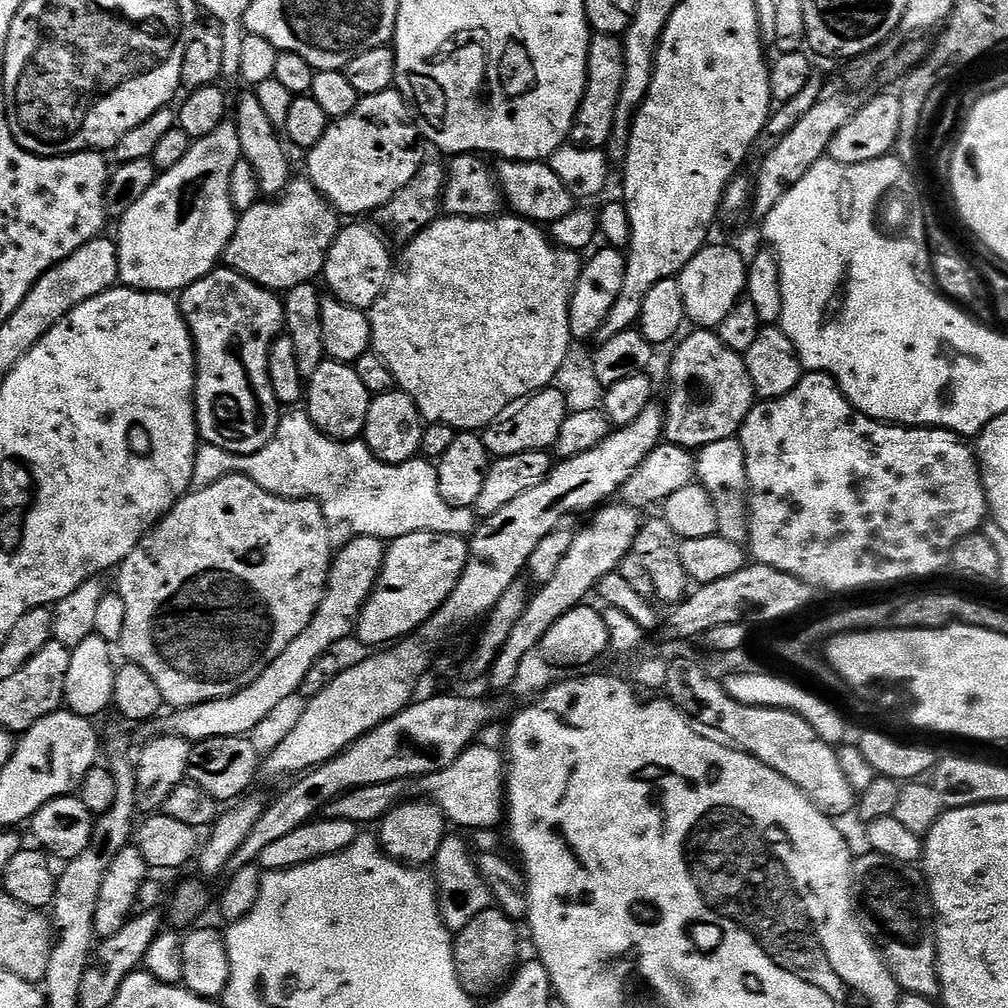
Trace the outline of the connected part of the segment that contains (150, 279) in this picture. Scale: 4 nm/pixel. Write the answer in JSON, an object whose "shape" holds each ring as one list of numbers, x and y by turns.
{"shape":[[225,122,218,126,218,130,214,130,214,134,206,134,206,138,193,142,186,154,186,158,182,158,182,162,178,162,178,166,174,166,170,170,160,172,157,175,154,186,150,186,150,190,146,190,146,194,142,194,142,198,138,198,138,202,134,202,134,206,130,206,130,210,126,210,126,214,119,217,118,224,120,224,120,229,114,233,116,249,118,250,119,283,123,287,137,288,140,292,179,294,184,289,189,288,194,282,198,282,198,278,210,274,213,268,221,263,226,246,236,229,236,221,238,219,236,207,230,202,230,174,234,174,234,166,238,166,241,158,240,139,238,138,236,125,232,122]]}

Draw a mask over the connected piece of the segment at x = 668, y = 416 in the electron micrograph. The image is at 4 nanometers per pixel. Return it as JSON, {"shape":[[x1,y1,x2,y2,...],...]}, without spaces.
{"shape":[[692,330,686,336,675,345,676,353,668,368,672,385,668,388,668,404,664,408,663,439,689,450,699,450,710,442,733,439,758,397,741,353,730,350,712,330]]}

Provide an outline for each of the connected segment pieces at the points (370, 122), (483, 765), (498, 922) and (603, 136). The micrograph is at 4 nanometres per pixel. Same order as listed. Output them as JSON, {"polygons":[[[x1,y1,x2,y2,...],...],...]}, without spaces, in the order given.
{"polygons":[[[389,90,382,94,374,94,361,98,356,103,356,108,350,114,333,119,329,123,326,134,322,134,322,139,318,146,307,149,308,172,307,179,320,193,322,193,328,203,336,209,341,217,364,218,367,214,375,213,377,208,381,208,414,174,418,174,421,164,425,163,426,156,420,153,422,137,420,129,416,126,414,113,404,100,404,95,395,90]],[[481,742,473,743,449,768,423,781,425,797,437,805,449,825,492,828,506,816,506,760]],[[489,908,478,914,470,925,455,935,453,941,455,972,459,984,473,998,503,989,513,975,518,958,518,934,515,921,508,919,497,908]],[[593,35,588,42,588,81,570,137,577,148,589,150,607,149,610,134,614,130,614,114,618,110,618,98,622,94,622,82,626,78,624,42,618,36]]]}

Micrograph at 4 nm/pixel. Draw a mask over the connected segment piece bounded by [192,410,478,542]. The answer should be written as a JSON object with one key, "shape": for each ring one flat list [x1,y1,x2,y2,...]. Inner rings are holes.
{"shape":[[288,410,281,415,280,425,276,427,274,438,265,448,254,454,239,456,233,452,222,450,213,444,201,443,194,458,194,474,192,488,205,488,222,478,239,474,248,476,262,490,275,496,290,500,314,500,324,511,324,518,329,525,345,524,358,536,377,536,385,542,402,538,415,532,437,532,438,534,454,534,471,537,476,530,478,517,472,508,454,506,442,498,438,490,438,474,436,464,424,458,407,460,401,464,387,464,368,449,363,439,332,440,324,432,319,432,307,411]]}

